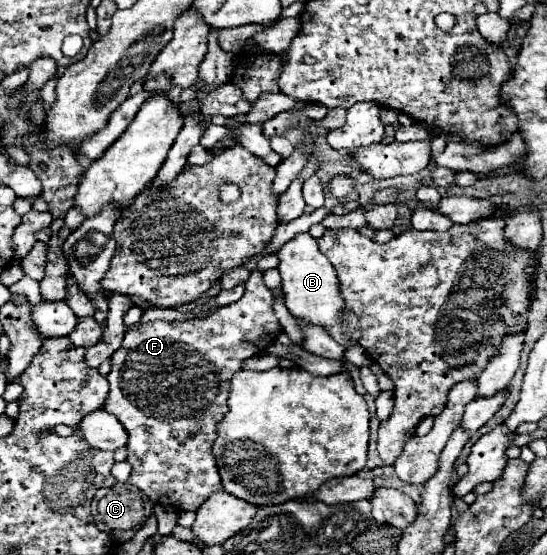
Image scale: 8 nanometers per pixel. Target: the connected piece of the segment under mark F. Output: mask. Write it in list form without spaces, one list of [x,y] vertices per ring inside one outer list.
[[[257,270],[251,272],[239,302],[223,306],[207,318],[179,322],[155,320],[127,330],[121,348],[111,356],[113,368],[107,376],[111,390],[105,404],[105,410],[117,416],[129,432],[127,462],[133,466],[133,472],[127,482],[145,492],[153,502],[159,502],[161,496],[165,496],[165,504],[177,510],[197,510],[213,492],[219,492],[223,486],[211,444],[217,436],[219,420],[229,410],[227,398],[231,378],[241,370],[243,360],[259,356],[281,330],[283,328],[273,312],[273,294],[263,284],[263,274]]]

